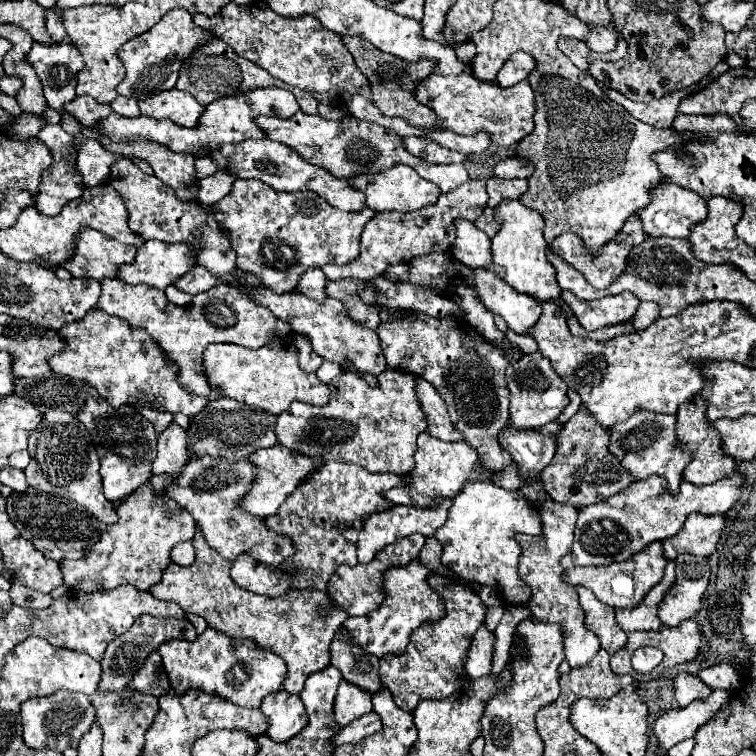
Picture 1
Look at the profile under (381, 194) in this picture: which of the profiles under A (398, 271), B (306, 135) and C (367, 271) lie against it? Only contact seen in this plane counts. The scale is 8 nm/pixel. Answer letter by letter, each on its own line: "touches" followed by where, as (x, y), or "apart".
A: apart
B: touches (402, 164)
C: touches (410, 211)

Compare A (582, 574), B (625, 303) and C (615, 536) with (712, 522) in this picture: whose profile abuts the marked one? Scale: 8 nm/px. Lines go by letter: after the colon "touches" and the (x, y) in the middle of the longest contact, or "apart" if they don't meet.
A: touches (663, 551)
B: apart
C: touches (686, 519)

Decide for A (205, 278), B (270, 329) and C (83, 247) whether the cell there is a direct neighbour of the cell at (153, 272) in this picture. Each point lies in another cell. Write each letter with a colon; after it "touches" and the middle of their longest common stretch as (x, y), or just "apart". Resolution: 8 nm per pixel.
A: touches (186, 273)
B: touches (140, 283)
C: touches (127, 264)

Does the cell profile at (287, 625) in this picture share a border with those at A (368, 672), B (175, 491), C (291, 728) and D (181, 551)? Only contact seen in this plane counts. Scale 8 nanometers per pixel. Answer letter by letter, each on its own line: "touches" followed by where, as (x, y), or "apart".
A: touches (331, 642)
B: touches (212, 547)
C: touches (290, 692)
D: touches (193, 562)

